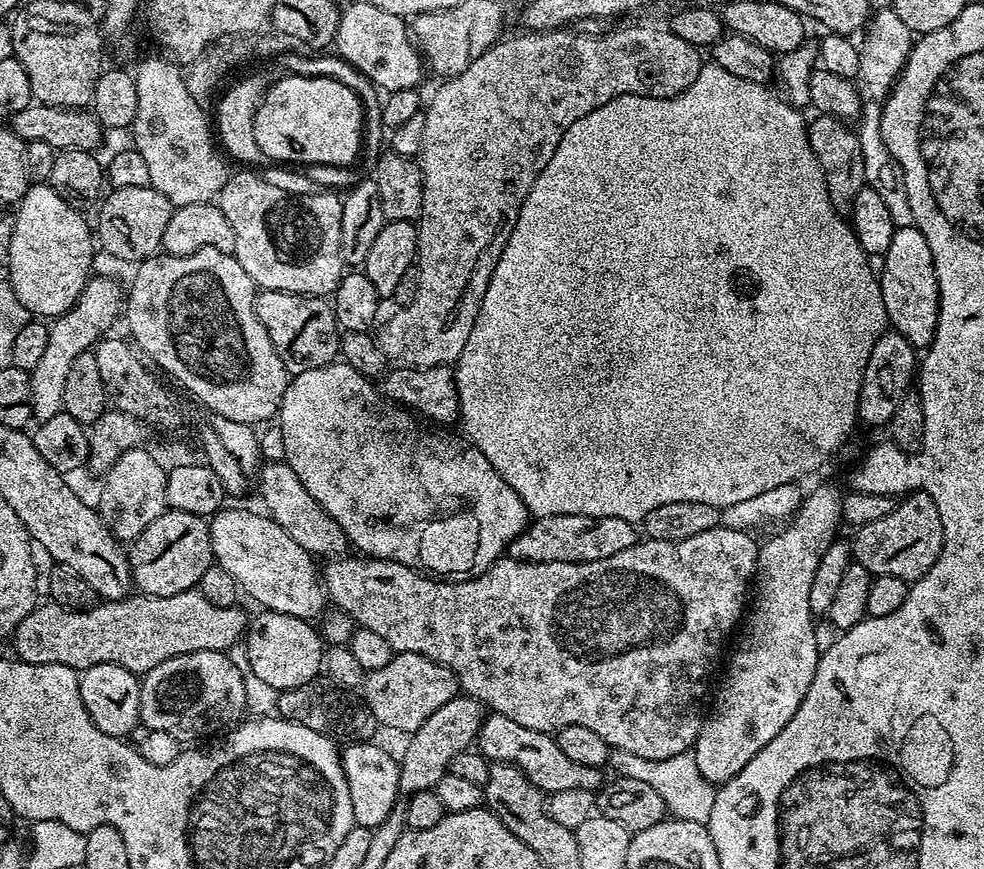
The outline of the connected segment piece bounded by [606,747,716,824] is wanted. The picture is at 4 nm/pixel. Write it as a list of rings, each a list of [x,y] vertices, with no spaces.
[[[611,748],[606,756],[607,765],[611,766],[616,776],[636,778],[647,782],[661,795],[665,809],[675,818],[682,821],[707,824],[710,818],[711,807],[716,797],[715,785],[698,770],[695,755],[687,752],[674,755],[668,759],[644,759],[623,748]]]

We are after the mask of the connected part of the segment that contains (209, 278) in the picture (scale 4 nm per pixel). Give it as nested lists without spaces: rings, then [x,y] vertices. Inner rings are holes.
[[[203,248],[185,256],[149,256],[139,261],[135,268],[132,292],[130,288],[126,296],[126,320],[128,316],[128,328],[132,331],[135,347],[153,365],[156,363],[155,367],[165,377],[173,376],[198,403],[205,404],[211,415],[253,426],[263,425],[268,422],[263,420],[271,416],[273,419],[280,411],[290,374],[286,366],[282,366],[282,358],[278,358],[278,350],[274,350],[270,334],[266,334],[266,326],[262,326],[256,313],[258,289],[235,255]]]

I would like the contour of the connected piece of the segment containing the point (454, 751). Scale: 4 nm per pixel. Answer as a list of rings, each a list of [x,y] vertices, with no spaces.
[[[458,694],[441,709],[436,710],[418,731],[411,733],[403,754],[400,754],[399,793],[407,798],[414,793],[435,789],[438,781],[447,775],[450,762],[475,743],[479,737],[483,717],[483,705],[463,694]]]

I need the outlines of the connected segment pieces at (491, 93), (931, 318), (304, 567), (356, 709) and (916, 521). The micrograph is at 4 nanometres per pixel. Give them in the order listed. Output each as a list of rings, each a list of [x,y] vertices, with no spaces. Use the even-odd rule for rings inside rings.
[[[667,27],[660,28],[620,28],[609,30],[602,36],[583,36],[575,30],[557,30],[555,32],[530,32],[521,31],[521,36],[509,35],[496,41],[492,47],[486,49],[481,56],[474,58],[462,74],[447,77],[444,84],[436,92],[436,100],[427,101],[423,109],[426,118],[426,138],[424,150],[418,157],[421,172],[424,173],[424,193],[422,194],[422,210],[418,221],[418,246],[416,247],[416,264],[420,270],[418,282],[418,296],[414,302],[403,305],[399,309],[396,320],[388,320],[384,329],[378,335],[380,349],[388,355],[389,361],[406,368],[439,368],[441,366],[455,365],[462,354],[462,346],[466,346],[466,338],[470,338],[470,330],[474,330],[478,310],[482,306],[482,298],[486,294],[486,286],[490,286],[490,278],[494,274],[494,266],[498,266],[498,258],[518,222],[518,214],[522,210],[522,202],[526,194],[530,194],[530,186],[546,170],[546,162],[554,158],[554,150],[558,150],[558,142],[562,142],[562,134],[578,122],[578,118],[586,118],[590,110],[598,110],[598,106],[606,106],[619,96],[638,94],[639,96],[653,96],[654,98],[670,98],[682,94],[696,81],[702,63],[701,49],[690,46],[678,34],[668,31]]]
[[[897,228],[894,238],[890,238],[890,250],[882,257],[881,266],[878,268],[878,279],[882,290],[882,302],[886,302],[886,314],[888,315],[889,325],[906,342],[910,342],[913,348],[924,350],[931,345],[936,327],[938,326],[938,314],[940,313],[940,291],[938,290],[938,278],[934,270],[934,258],[926,238],[915,228]]]
[[[225,506],[211,517],[208,529],[215,563],[220,564],[222,570],[227,570],[238,582],[241,593],[245,597],[249,596],[254,603],[261,604],[261,609],[290,614],[309,622],[315,621],[325,611],[326,593],[317,561],[309,552],[302,550],[302,546],[298,546],[298,542],[294,542],[294,538],[290,538],[290,534],[286,534],[286,530],[282,530],[282,526],[278,526],[271,516],[260,510],[251,512],[248,508]]]
[[[319,676],[302,686],[283,689],[280,692],[277,715],[286,721],[306,726],[323,736],[332,738],[338,744],[369,743],[378,730],[376,719],[361,695],[346,692],[336,683]]]
[[[919,490],[905,496],[908,497],[904,501],[901,499],[886,518],[878,518],[878,522],[855,529],[856,537],[851,537],[850,543],[853,561],[866,566],[870,575],[893,576],[915,582],[927,574],[930,566],[934,566],[938,554],[944,549],[944,535],[934,498]]]

